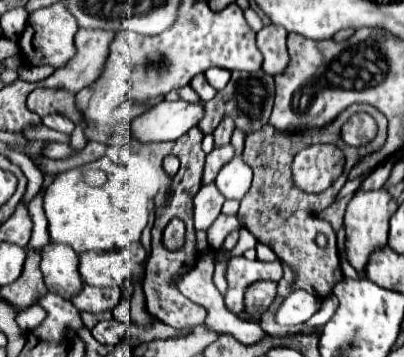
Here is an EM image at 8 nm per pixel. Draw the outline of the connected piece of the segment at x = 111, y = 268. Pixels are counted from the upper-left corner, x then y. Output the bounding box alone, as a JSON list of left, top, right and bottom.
[78,249,142,287]

